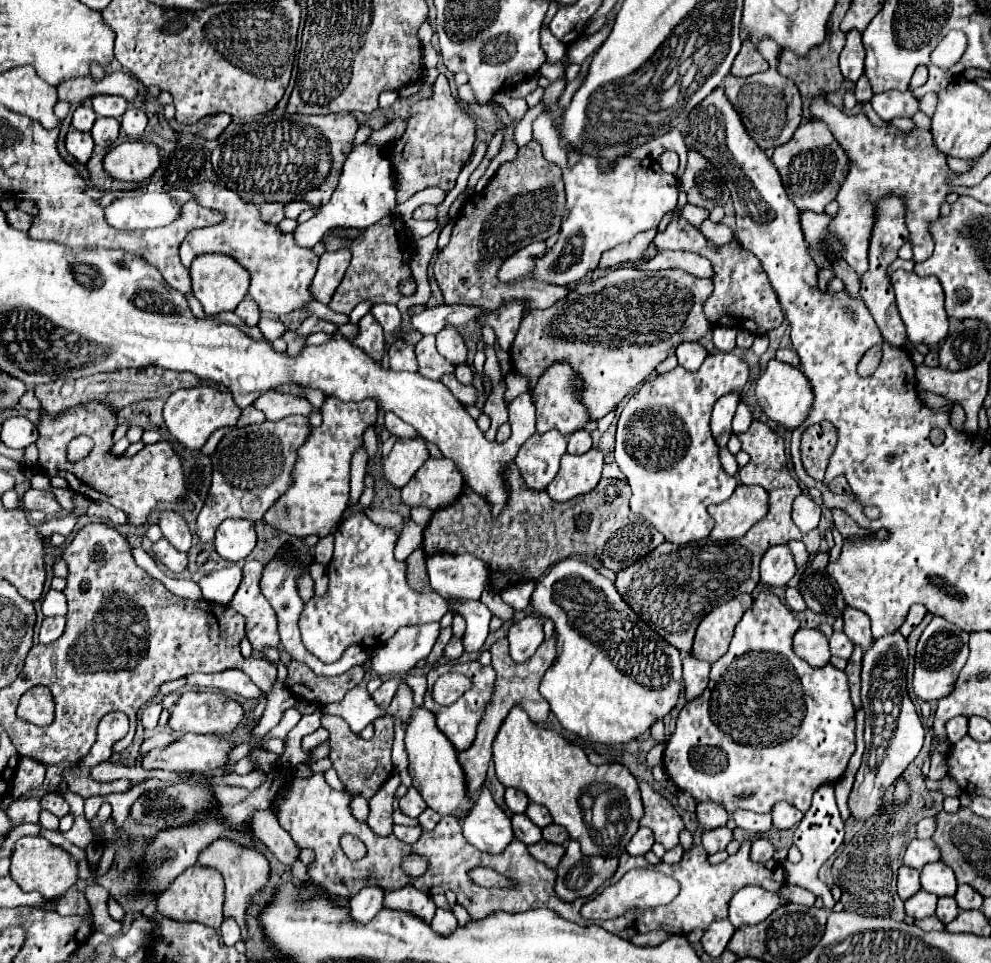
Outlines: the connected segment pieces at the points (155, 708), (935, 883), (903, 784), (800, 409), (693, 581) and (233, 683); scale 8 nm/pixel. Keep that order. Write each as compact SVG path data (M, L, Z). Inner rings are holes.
M159 700L147 704L147 708L145 708L143 714L141 714L141 724L143 724L145 730L155 730L155 728L157 728L157 722L159 722L159 714L161 714L161 710L163 710L163 706L161 706Z
M933 862L933 864L923 866L921 886L925 892L937 894L937 896L953 896L957 892L955 874L943 862Z
M898 779L895 783L894 802L897 805L906 803L910 794L910 788L907 781Z
M769 360L763 376L757 380L757 404L761 406L761 410L765 412L765 416L789 430L793 430L795 426L801 426L805 422L805 418L811 412L811 406L815 402L813 390L811 390L811 382L805 378L805 374L795 368L789 366L787 362L779 362L779 360Z
M755 420L749 430L737 434L737 438L741 440L743 450L751 456L749 464L739 470L739 480L743 484L759 484L769 492L767 516L739 540L713 542L707 538L695 544L665 542L633 566L619 572L615 582L619 594L623 594L623 600L633 606L633 610L657 634L661 634L683 654L691 652L695 630L705 614L743 592L751 594L755 590L759 584L759 562L771 546L787 544L789 540L801 540L807 546L807 552L813 554L821 542L819 530L803 534L791 520L791 504L803 490L799 482L789 474L783 438L777 436L761 420Z
M225 670L225 672L217 672L217 674L189 674L187 686L191 686L191 688L195 686L197 690L217 688L217 690L223 690L233 696L253 698L255 700L255 718L257 718L257 710L265 710L265 706L267 706L267 696L263 694L263 690L259 690L247 678L247 674L243 674L241 670Z

